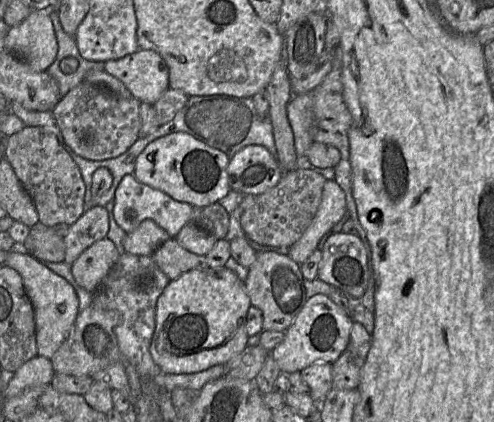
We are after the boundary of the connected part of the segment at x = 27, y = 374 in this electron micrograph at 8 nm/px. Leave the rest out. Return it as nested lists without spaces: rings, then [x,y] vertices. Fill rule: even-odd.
[[[37,355],[13,373],[13,377],[2,392],[2,399],[12,398],[31,386],[50,384],[54,373],[50,359]]]

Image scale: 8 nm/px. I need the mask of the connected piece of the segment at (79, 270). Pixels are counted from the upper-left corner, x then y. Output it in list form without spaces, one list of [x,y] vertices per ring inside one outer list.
[[[107,237],[94,242],[71,265],[76,283],[86,291],[94,293],[119,255],[115,244]]]

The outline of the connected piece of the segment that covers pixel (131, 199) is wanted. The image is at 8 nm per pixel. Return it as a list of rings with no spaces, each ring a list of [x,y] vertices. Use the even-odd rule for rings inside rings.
[[[133,174],[122,177],[113,200],[113,217],[126,234],[133,232],[143,220],[151,219],[165,230],[170,238],[175,238],[180,229],[190,221],[193,209],[188,203],[176,201],[166,193],[140,183]]]

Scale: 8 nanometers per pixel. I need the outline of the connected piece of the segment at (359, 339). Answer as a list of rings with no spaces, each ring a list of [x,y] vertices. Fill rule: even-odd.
[[[353,322],[348,346],[332,363],[332,388],[357,389],[360,382],[360,372],[371,343],[372,336],[365,327],[358,322]]]

